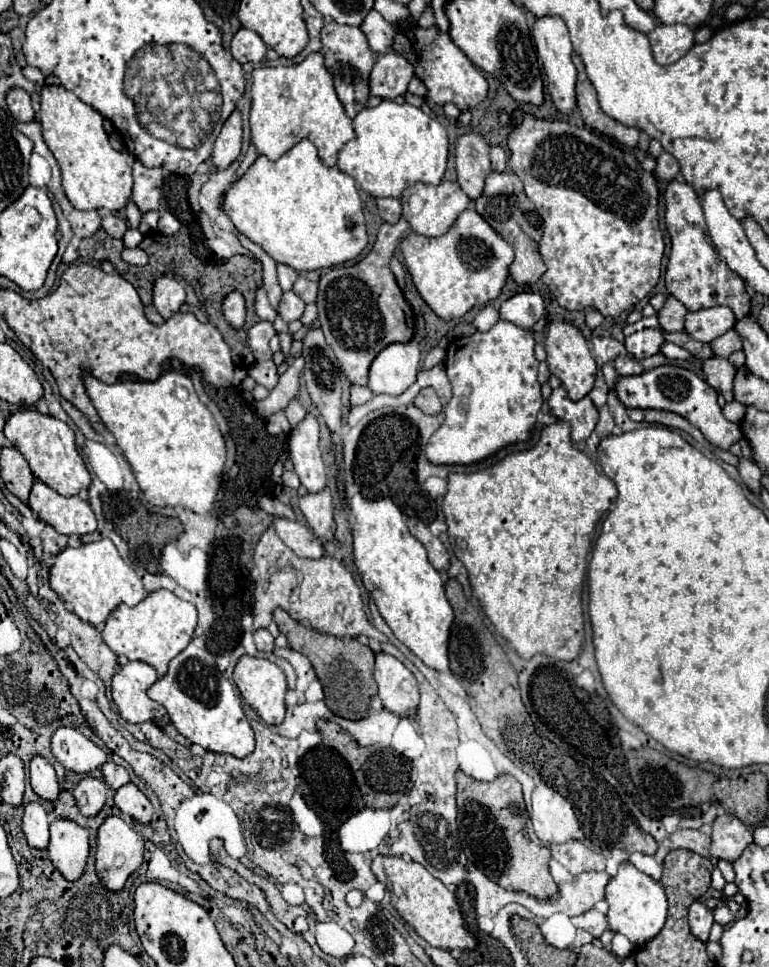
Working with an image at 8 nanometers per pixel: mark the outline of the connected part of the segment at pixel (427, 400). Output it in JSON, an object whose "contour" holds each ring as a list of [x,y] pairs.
{"contour":[[[431,387],[421,389],[421,393],[415,397],[415,405],[417,405],[423,413],[427,413],[427,415],[439,415],[441,409],[443,409],[439,397],[435,395],[435,391],[433,391]]]}

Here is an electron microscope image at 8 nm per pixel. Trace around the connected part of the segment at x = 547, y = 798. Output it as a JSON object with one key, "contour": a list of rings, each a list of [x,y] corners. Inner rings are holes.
{"contour":[[[537,785],[535,791],[533,791],[533,807],[531,807],[531,823],[533,823],[533,829],[535,829],[535,835],[539,837],[539,840],[534,835],[528,835],[531,839],[531,843],[537,843],[537,845],[551,845],[551,843],[565,843],[569,840],[583,841],[586,836],[581,827],[577,816],[573,813],[573,807],[571,803],[561,797],[557,791],[553,791],[551,787],[547,785]]]}

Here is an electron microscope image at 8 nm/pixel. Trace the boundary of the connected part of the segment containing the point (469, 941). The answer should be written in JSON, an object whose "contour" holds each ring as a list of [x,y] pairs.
{"contour":[[[377,855],[371,865],[377,881],[385,883],[391,893],[391,905],[397,913],[415,929],[419,937],[423,937],[429,945],[451,951],[451,949],[475,949],[477,941],[465,929],[459,905],[455,895],[435,879],[423,865],[405,861],[401,857],[383,857]]]}

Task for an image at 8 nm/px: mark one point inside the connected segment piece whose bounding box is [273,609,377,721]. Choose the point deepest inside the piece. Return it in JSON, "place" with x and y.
{"place":[345,667]}

